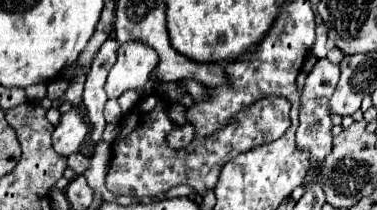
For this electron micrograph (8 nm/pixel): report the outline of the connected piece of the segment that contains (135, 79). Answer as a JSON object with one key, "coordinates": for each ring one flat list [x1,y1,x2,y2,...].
{"coordinates":[[123,43,119,47,117,63,109,71,105,91,109,99,119,99,125,91,133,89,139,93,151,93,151,75,159,63,157,51,143,47,143,43]]}

